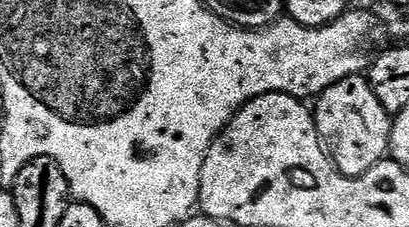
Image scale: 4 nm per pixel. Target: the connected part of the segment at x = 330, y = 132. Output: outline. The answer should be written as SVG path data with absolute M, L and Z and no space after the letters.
M365 74L344 77L344 81L336 81L336 85L324 89L324 93L317 96L313 104L312 114L318 136L322 139L322 146L326 148L330 160L342 175L360 177L387 158L390 150L392 117L386 112L384 105L376 101L376 93L372 93L372 85Z

